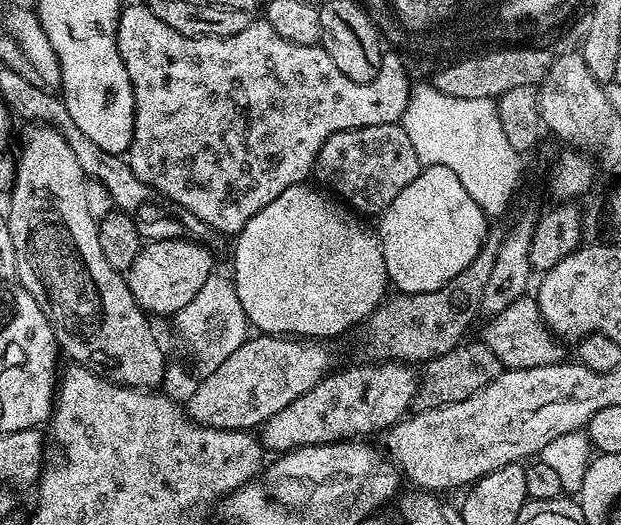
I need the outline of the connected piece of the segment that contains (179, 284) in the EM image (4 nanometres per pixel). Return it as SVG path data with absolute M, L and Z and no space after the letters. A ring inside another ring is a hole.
M188 240L146 242L124 274L138 307L150 316L178 314L196 296L210 275L215 273L214 258L210 254L213 254L211 247L203 246L201 242Z

